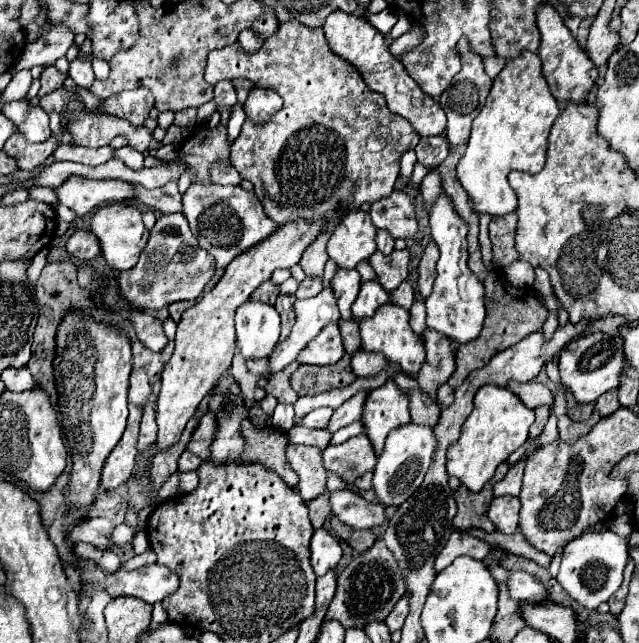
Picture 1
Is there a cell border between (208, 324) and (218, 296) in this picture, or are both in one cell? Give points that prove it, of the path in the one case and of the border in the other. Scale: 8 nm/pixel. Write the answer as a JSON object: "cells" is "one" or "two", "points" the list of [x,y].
{"cells":"one","points":[[208,310]]}

